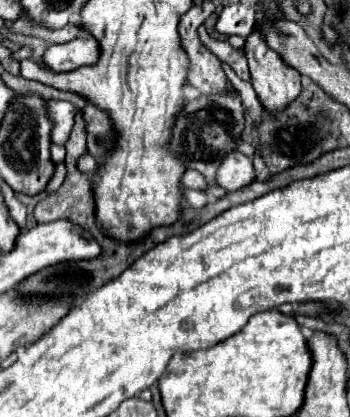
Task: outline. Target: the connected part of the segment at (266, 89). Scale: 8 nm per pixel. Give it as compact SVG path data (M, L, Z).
M260 24L254 26L252 34L246 38L244 44L244 52L250 64L250 74L252 74L252 86L258 92L258 100L268 108L268 110L276 110L276 108L284 108L288 106L288 102L292 102L298 94L300 94L300 72L296 72L296 68L292 68L290 64L284 62L284 58L272 50L266 40L264 40L264 30L260 28Z

